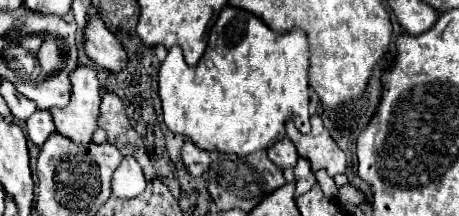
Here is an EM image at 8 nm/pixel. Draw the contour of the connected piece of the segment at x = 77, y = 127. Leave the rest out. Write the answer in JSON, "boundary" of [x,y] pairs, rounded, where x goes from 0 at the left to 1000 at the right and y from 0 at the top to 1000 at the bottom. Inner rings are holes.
{"boundary":[[[170,306],[153,333],[153,472],[139,500],[109,500],[122,602],[166,667],[196,667],[218,528],[218,380],[209,324]]]}

